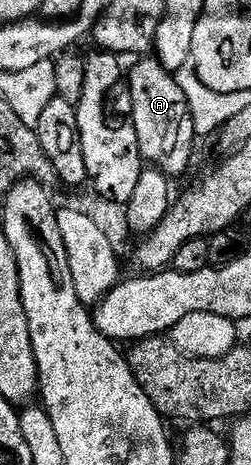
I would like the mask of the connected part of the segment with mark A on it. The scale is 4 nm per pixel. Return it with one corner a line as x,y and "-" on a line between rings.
145,57
133,68
128,68
129,99
133,102
131,122
135,129
135,137
139,137
141,149
146,160
149,159
156,170
166,177
181,175
189,167
193,159
193,139
198,133
193,127
192,115
189,112
187,97
176,84
174,76
166,71
154,58

